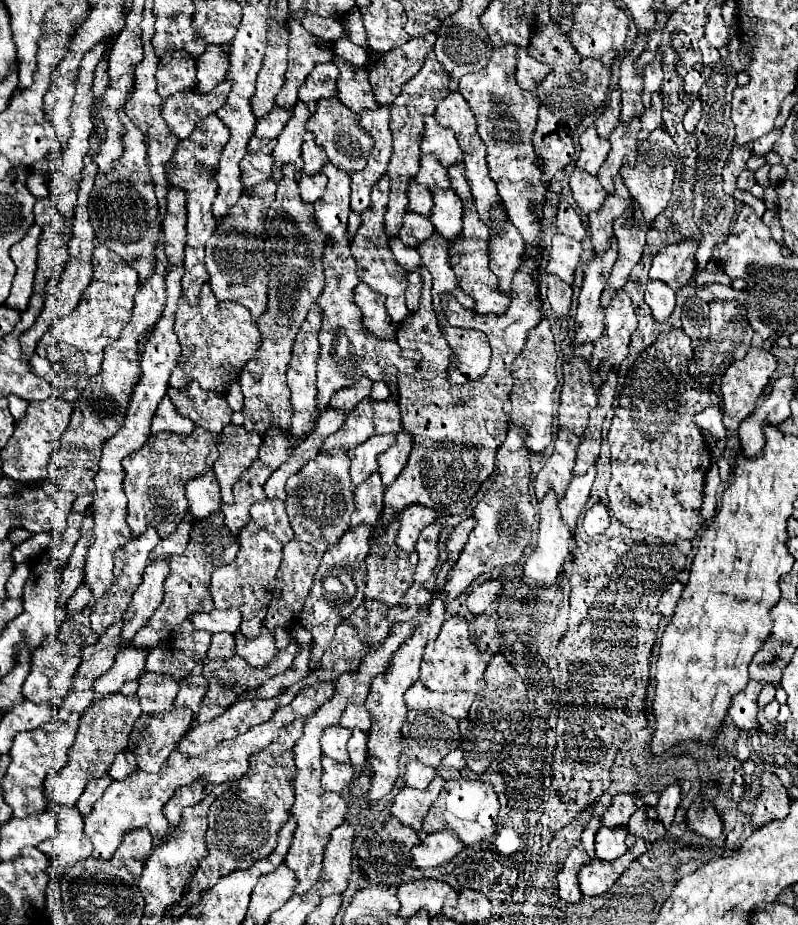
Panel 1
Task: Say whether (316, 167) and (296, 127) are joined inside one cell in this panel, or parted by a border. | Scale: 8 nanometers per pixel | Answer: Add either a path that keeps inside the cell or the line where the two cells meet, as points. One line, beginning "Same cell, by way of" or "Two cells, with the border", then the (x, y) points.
Two cells, with the border (303, 172), (302, 169), (304, 166), (304, 162), (301, 156), (301, 152), (302, 145), (305, 139), (305, 134), (307, 133), (307, 131)

